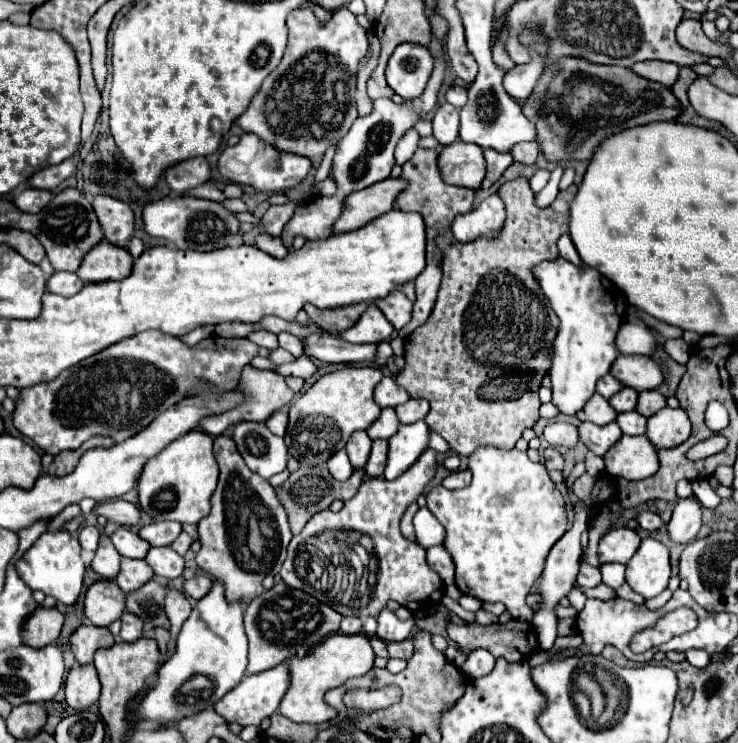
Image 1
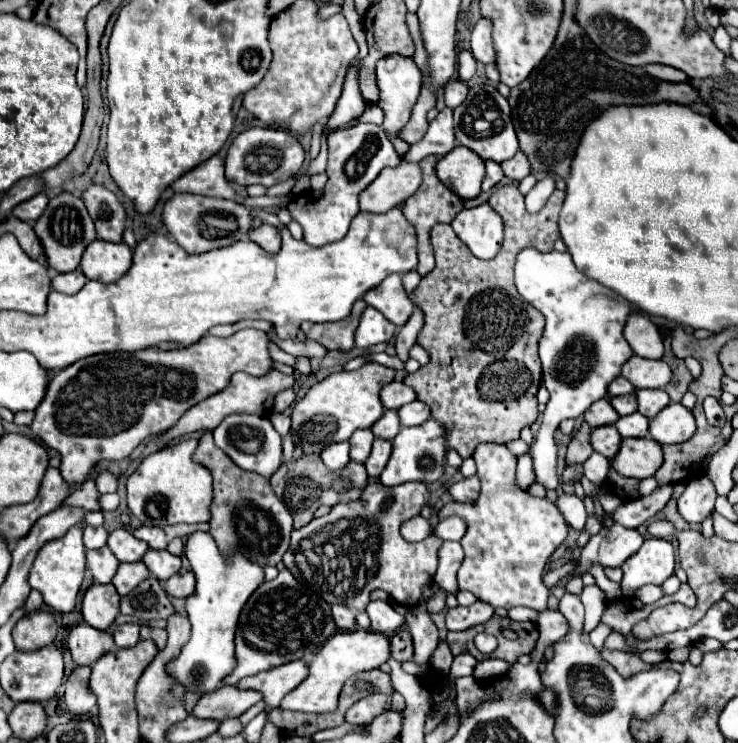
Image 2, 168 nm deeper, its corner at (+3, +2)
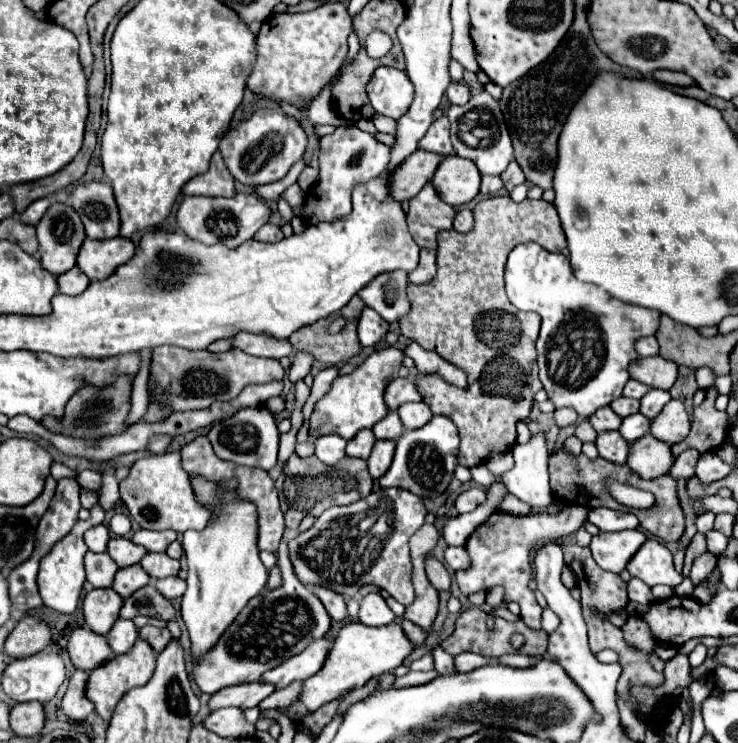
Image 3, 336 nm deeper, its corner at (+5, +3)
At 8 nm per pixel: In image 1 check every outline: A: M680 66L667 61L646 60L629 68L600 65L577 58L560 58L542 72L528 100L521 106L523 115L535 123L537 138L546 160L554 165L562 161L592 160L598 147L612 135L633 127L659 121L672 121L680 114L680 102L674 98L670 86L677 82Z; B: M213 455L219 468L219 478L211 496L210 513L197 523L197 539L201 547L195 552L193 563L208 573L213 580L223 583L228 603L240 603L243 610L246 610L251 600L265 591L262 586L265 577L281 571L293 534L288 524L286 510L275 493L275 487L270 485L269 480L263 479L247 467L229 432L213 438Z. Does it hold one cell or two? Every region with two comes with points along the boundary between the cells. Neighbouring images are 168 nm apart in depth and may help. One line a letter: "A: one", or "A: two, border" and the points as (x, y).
A: two, border (629, 68), (641, 77), (659, 82), (668, 88)
B: one

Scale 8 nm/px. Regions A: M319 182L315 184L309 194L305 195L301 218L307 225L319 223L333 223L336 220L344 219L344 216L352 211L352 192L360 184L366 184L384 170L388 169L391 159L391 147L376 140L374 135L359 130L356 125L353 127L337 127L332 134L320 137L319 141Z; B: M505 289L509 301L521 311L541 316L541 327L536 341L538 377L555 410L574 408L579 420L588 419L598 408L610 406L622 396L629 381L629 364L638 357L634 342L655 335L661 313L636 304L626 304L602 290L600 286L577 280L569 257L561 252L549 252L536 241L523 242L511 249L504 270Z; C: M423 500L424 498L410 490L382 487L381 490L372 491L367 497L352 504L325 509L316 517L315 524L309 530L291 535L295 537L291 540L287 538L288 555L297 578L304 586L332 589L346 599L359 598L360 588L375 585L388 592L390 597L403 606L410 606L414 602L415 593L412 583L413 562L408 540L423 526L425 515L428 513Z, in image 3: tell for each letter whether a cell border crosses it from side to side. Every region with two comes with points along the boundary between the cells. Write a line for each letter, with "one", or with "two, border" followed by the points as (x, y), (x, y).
A: one
B: one
C: one

